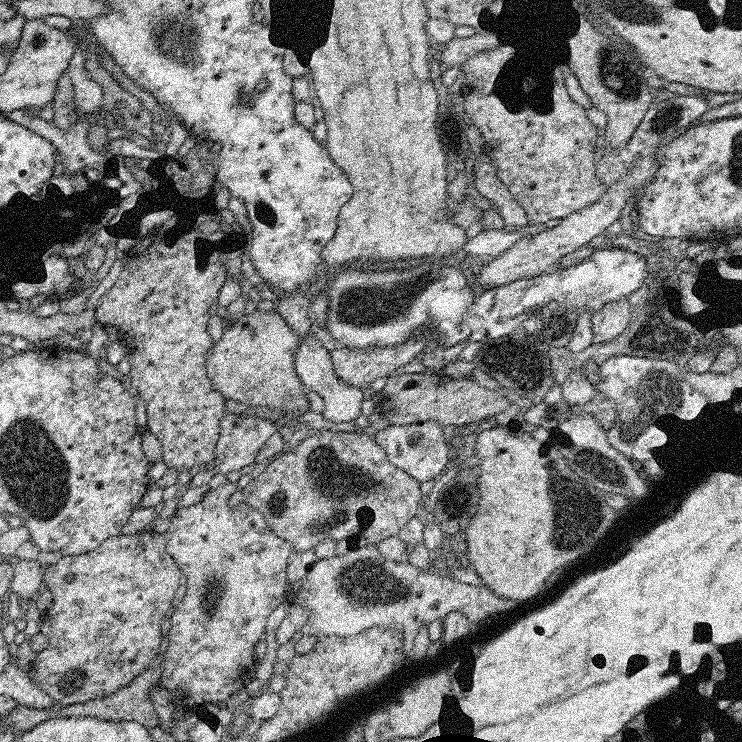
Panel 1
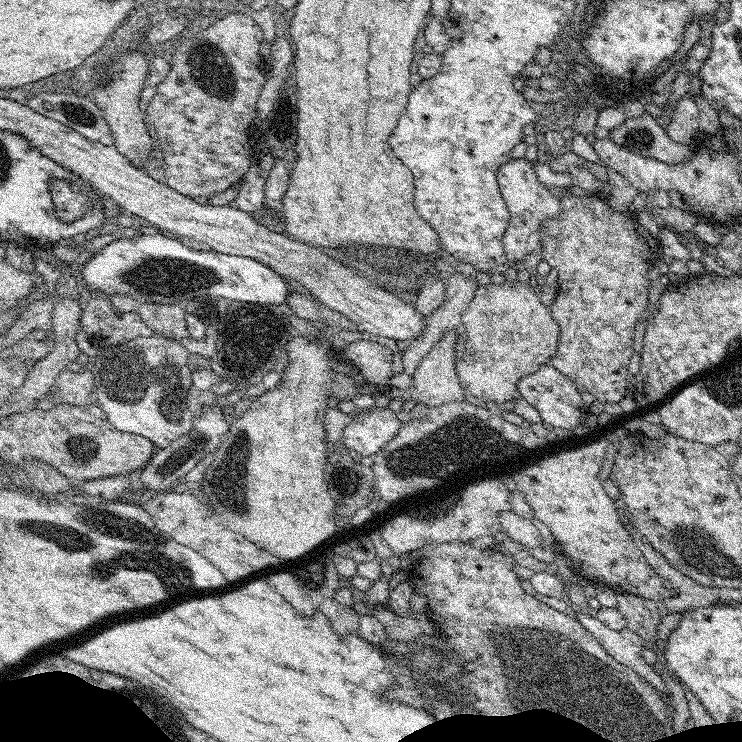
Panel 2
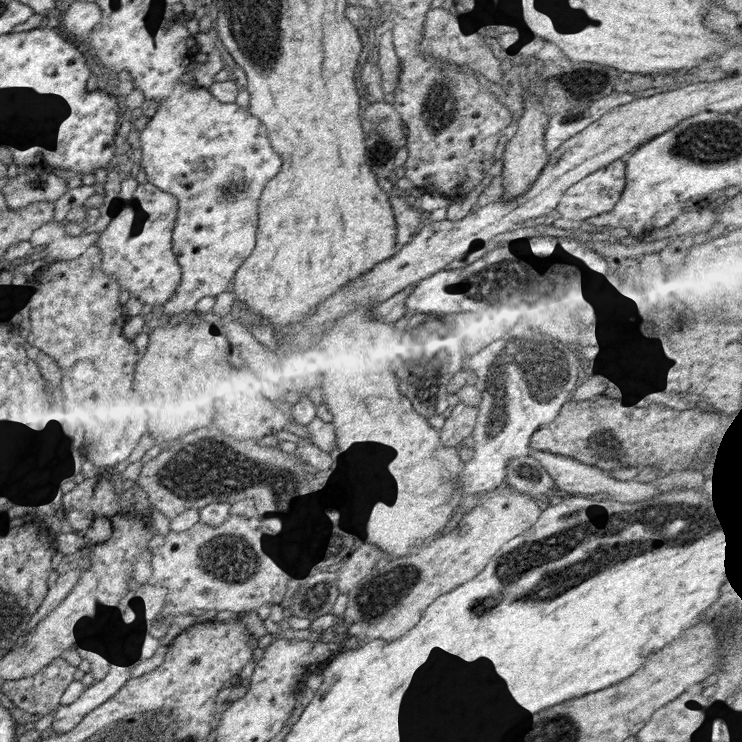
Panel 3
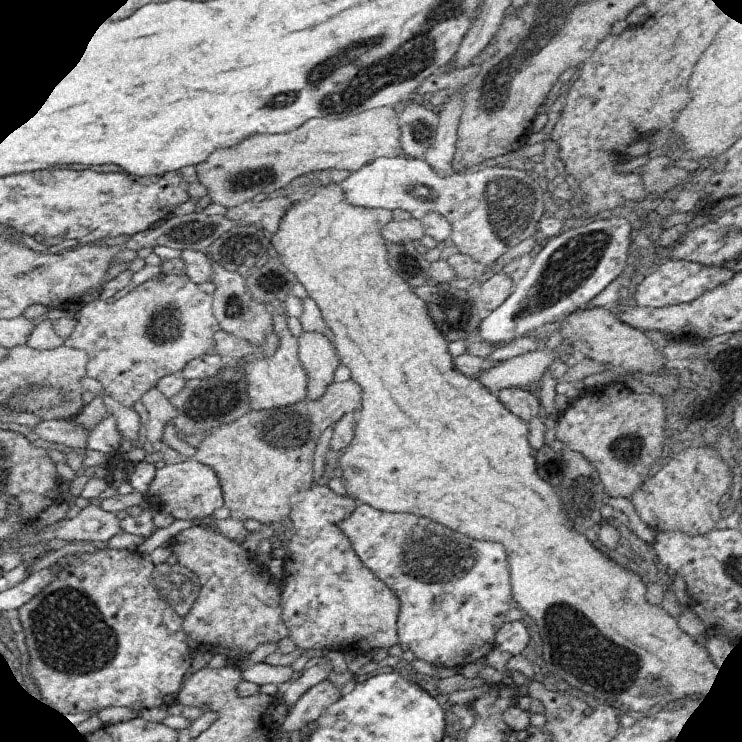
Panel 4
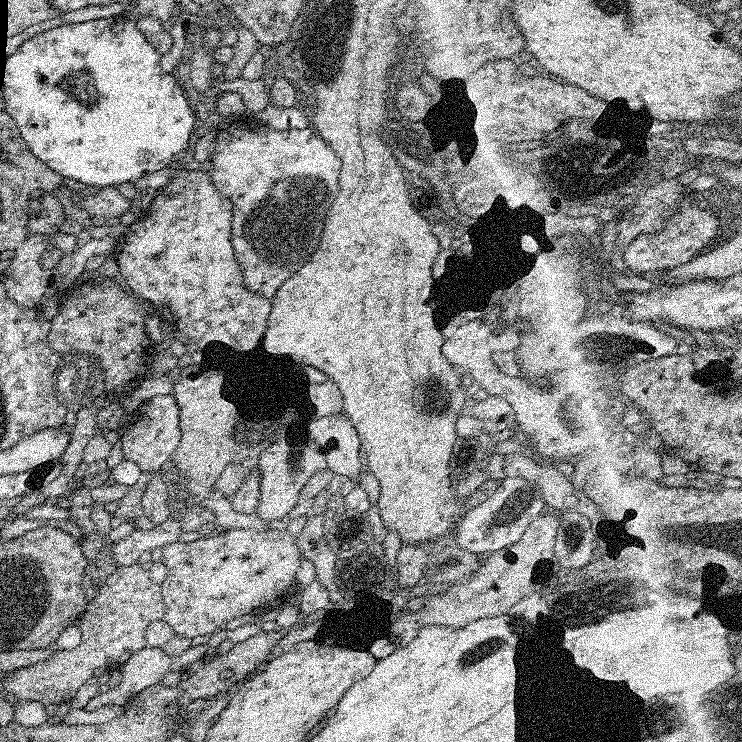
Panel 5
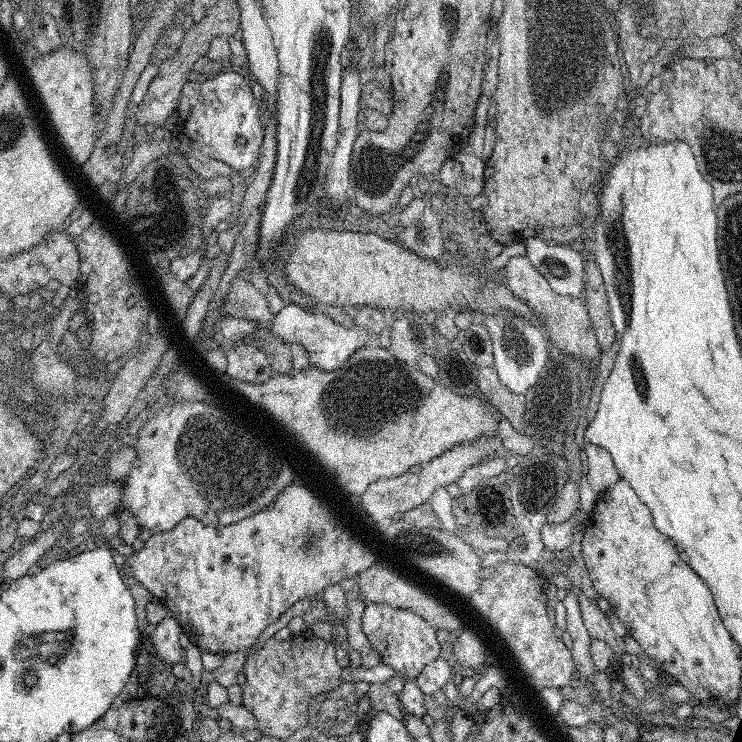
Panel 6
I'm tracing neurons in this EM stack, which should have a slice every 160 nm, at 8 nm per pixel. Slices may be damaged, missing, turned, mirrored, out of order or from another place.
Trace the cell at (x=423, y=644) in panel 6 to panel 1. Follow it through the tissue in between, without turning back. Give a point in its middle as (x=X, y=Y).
(x=240, y=438)

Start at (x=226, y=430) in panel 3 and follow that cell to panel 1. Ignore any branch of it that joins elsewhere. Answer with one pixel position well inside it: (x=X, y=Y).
(x=312, y=364)

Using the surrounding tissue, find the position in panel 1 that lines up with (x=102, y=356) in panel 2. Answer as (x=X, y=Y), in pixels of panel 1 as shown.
(x=668, y=368)

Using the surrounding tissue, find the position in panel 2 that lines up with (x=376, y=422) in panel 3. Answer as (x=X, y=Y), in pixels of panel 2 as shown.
(x=306, y=410)

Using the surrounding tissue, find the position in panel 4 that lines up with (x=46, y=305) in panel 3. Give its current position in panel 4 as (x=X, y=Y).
(x=239, y=630)

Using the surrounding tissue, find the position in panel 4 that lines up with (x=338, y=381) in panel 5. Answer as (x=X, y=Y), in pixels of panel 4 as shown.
(x=349, y=402)

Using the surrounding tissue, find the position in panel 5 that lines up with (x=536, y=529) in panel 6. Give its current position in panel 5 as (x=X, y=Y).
(x=315, y=586)

